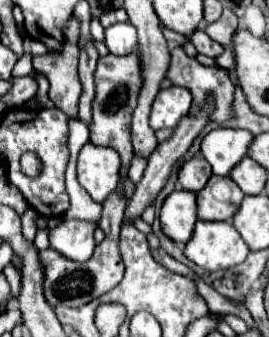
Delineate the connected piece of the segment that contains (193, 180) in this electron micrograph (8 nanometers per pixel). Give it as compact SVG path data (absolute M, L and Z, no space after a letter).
M195 156L191 160L187 160L177 176L177 182L183 190L189 192L199 192L211 178L211 166L203 156Z

